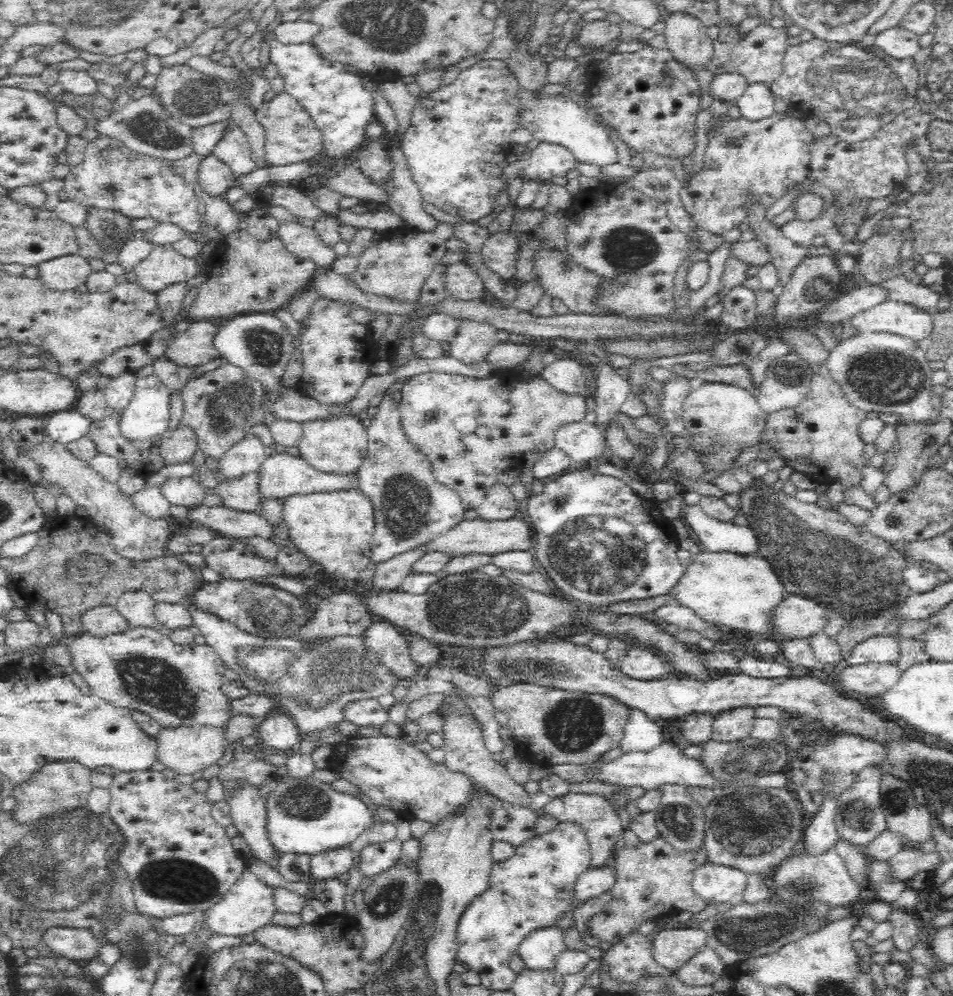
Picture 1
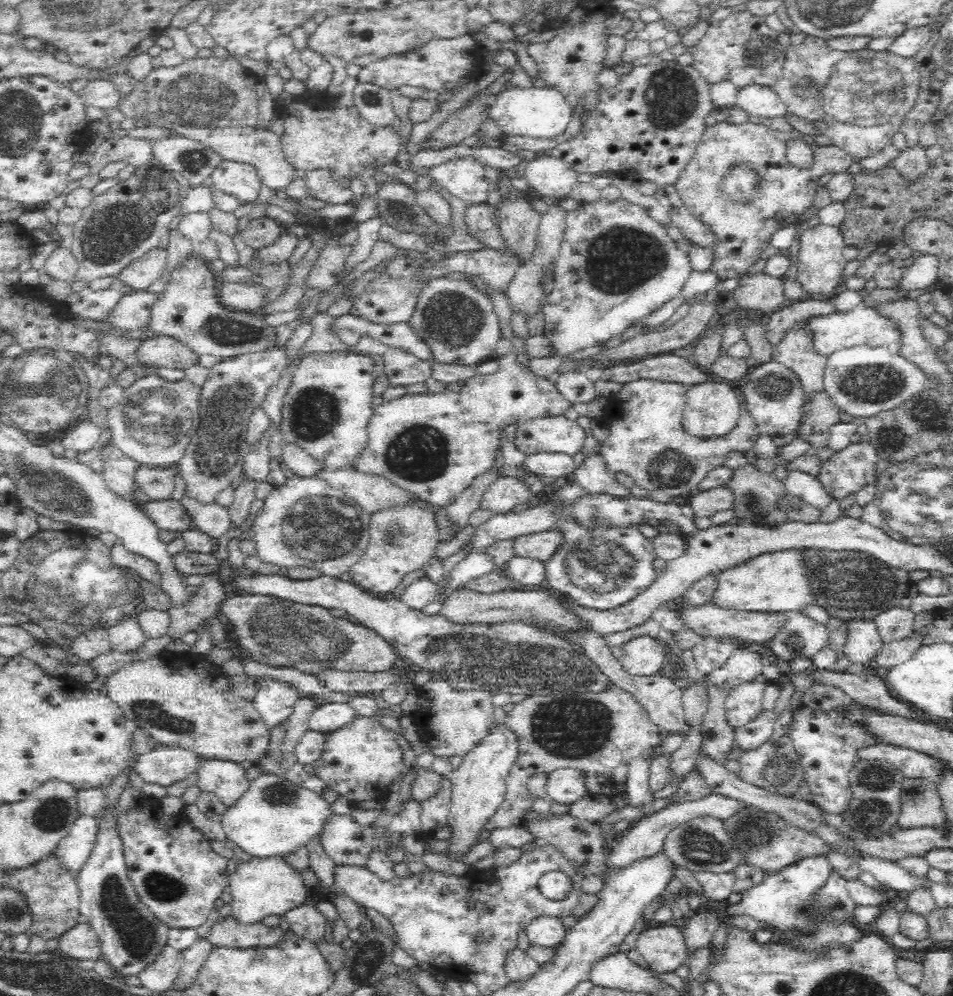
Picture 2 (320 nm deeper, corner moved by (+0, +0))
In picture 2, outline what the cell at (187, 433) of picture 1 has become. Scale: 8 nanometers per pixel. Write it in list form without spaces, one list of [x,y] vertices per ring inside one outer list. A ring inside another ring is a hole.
[[[139,463],[135,472],[135,481],[150,499],[169,499],[174,490],[174,477],[180,472],[179,463],[172,466],[152,466]]]

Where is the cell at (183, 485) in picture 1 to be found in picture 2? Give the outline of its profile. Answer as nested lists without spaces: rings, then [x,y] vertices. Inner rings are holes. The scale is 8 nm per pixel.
[[[184,494],[180,501],[193,518],[195,528],[218,539],[230,528],[228,509],[216,501],[206,504],[197,498]]]

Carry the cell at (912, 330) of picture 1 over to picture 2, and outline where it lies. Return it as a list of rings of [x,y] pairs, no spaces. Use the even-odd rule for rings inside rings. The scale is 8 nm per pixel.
[[[869,306],[814,317],[814,328],[817,328],[818,332],[818,351],[821,351],[824,357],[839,350],[840,347],[850,347],[858,343],[868,343],[872,347],[899,352],[905,337],[905,332],[902,331],[902,327],[898,327],[893,315],[886,315],[881,308],[869,308]]]

